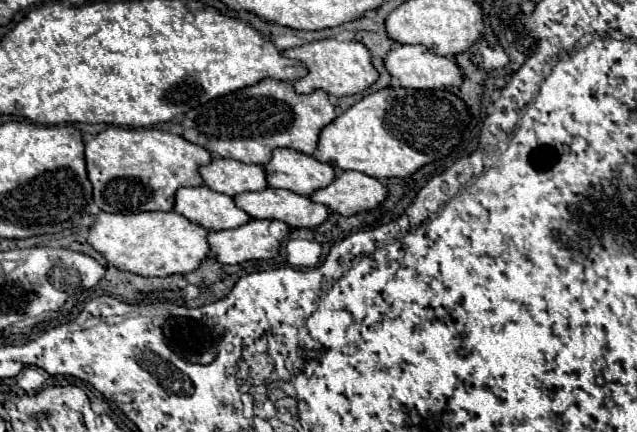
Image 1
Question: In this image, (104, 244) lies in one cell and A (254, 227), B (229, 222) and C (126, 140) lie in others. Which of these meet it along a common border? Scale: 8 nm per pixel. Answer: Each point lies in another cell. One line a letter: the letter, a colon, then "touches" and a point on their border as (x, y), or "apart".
A: touches (209, 242)
B: touches (191, 220)
C: touches (137, 212)

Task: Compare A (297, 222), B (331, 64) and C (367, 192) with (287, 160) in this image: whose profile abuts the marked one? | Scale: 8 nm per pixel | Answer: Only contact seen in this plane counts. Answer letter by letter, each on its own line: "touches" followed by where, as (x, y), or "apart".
A: touches (290, 190)
B: apart
C: touches (326, 185)

